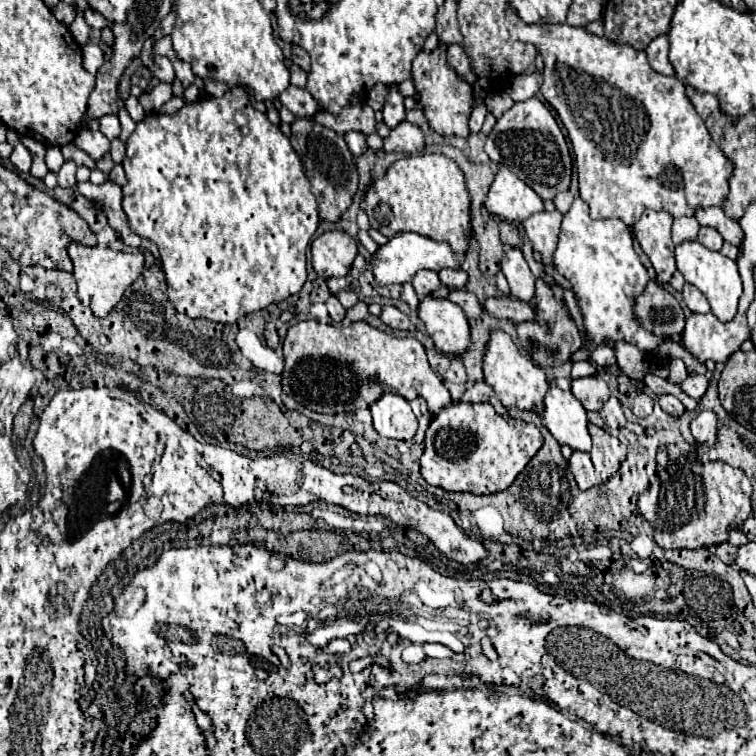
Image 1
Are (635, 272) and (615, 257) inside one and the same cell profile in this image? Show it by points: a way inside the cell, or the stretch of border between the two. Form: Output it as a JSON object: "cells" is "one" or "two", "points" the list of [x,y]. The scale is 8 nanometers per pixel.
{"cells":"one","points":[[624,265]]}

